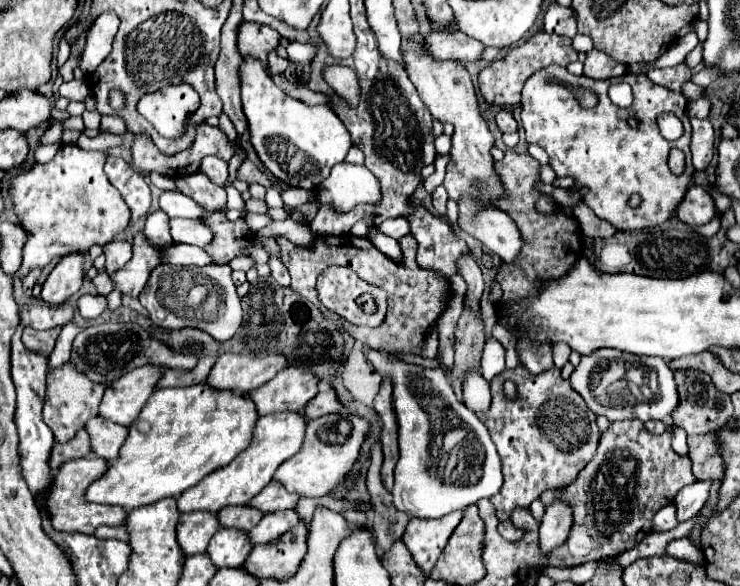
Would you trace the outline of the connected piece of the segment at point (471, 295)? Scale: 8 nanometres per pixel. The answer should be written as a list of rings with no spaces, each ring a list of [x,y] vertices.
[[[469,252],[469,254],[463,254],[463,258],[459,260],[459,270],[457,270],[457,274],[465,280],[465,284],[467,284],[467,302],[473,306],[473,308],[477,308],[479,306],[479,296],[483,294],[483,276],[481,276],[481,268],[479,268],[479,264],[477,264],[477,260],[475,260],[475,256]]]

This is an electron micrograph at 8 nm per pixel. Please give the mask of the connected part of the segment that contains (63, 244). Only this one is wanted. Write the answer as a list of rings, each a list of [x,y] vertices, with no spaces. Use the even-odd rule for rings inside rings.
[[[61,144],[51,162],[35,164],[11,176],[9,194],[27,234],[23,262],[13,280],[21,282],[31,270],[49,264],[51,258],[61,258],[69,252],[87,252],[93,245],[104,246],[129,226],[131,210],[109,182],[103,170],[105,162],[105,152],[87,152],[79,146]]]

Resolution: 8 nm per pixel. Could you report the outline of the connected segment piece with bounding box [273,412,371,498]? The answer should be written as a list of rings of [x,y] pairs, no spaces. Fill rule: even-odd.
[[[327,414],[321,418],[315,418],[307,422],[305,440],[301,450],[291,456],[283,466],[275,472],[275,482],[283,484],[287,492],[309,496],[309,498],[321,498],[333,492],[345,478],[345,472],[349,472],[359,456],[361,444],[369,432],[369,422],[353,416],[353,414]]]

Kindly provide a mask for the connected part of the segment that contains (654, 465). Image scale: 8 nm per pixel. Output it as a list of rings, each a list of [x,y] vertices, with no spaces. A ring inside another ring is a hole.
[[[621,420],[613,422],[607,432],[601,434],[599,448],[595,452],[595,458],[579,472],[579,478],[567,486],[567,490],[547,490],[545,492],[545,504],[549,504],[555,498],[563,498],[571,502],[575,510],[575,524],[569,532],[569,538],[559,548],[541,554],[541,566],[579,566],[581,562],[597,561],[607,557],[615,557],[625,550],[629,550],[637,542],[641,542],[651,532],[651,518],[655,512],[659,512],[661,506],[667,506],[667,502],[673,502],[675,494],[687,486],[689,482],[695,482],[695,476],[691,472],[691,460],[689,456],[679,456],[671,448],[671,436],[669,432],[655,436],[645,430],[643,422],[639,420]]]

